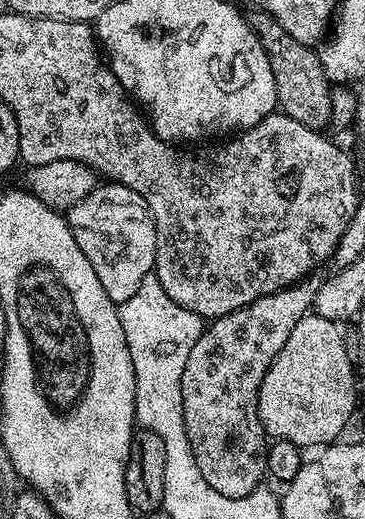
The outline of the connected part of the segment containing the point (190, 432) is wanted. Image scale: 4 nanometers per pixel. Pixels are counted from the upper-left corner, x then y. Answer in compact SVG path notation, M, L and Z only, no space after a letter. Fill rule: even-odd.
M305 278L269 296L260 296L230 314L215 317L205 327L198 342L194 342L190 358L186 358L186 370L182 370L182 414L186 418L186 434L190 438L198 470L202 470L202 478L206 478L209 486L226 498L248 496L255 488L261 487L263 480L260 479L265 479L270 440L258 414L262 378L278 350L286 346L290 330L294 330L294 326L298 326L301 318L313 307L320 283L319 279Z

